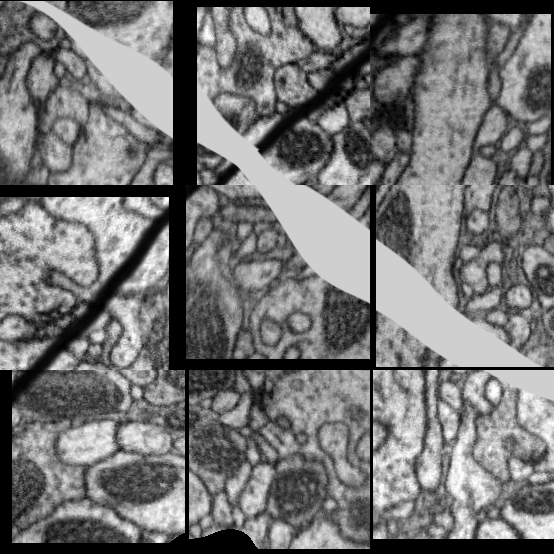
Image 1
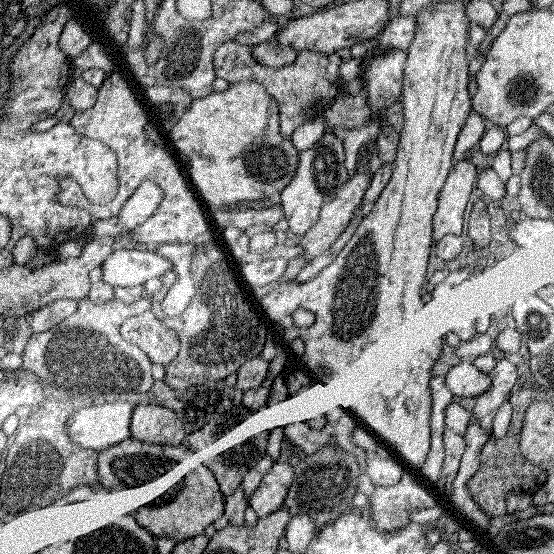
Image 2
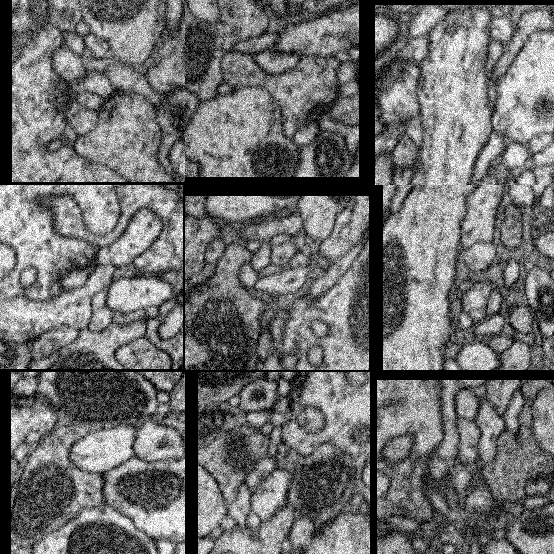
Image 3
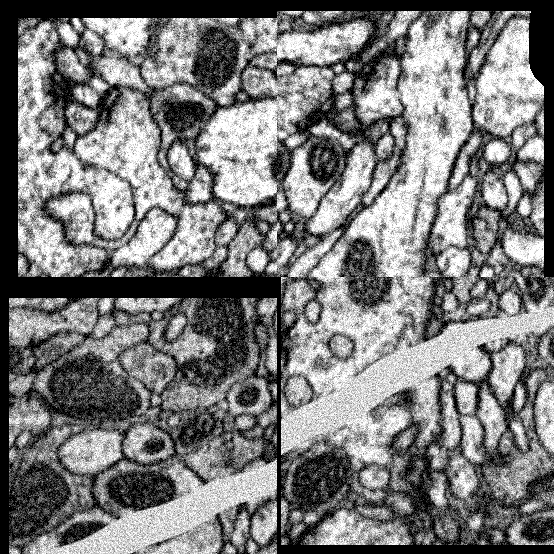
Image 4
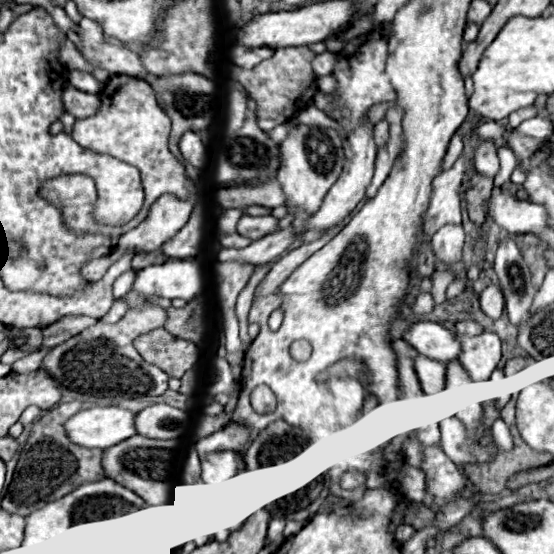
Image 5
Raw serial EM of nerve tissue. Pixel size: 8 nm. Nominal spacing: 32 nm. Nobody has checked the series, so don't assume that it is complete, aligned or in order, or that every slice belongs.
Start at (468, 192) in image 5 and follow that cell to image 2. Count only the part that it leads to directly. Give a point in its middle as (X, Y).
(479, 222)

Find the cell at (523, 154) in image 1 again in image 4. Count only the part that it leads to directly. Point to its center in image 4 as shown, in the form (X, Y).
(513, 185)

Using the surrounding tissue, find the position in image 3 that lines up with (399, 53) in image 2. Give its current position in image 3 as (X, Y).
(416, 70)

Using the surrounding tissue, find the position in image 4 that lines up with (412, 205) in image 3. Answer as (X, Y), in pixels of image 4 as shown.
(384, 202)

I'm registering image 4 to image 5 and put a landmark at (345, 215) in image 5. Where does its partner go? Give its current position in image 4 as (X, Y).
(342, 219)

